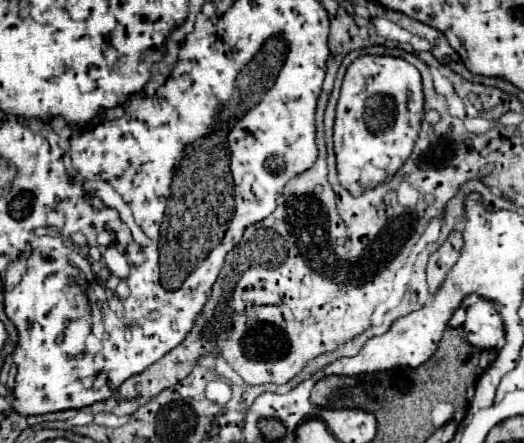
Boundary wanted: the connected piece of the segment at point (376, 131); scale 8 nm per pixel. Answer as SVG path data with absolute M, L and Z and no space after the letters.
M360 56L344 76L334 122L334 152L340 184L354 196L372 186L372 166L386 170L386 180L412 154L424 116L422 78L416 66L398 56Z

